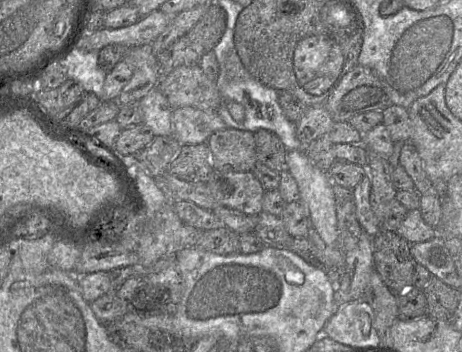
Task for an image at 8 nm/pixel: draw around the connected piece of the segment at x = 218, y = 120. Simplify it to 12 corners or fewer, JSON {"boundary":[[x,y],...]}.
{"boundary":[[172,111],[172,136],[182,145],[206,143],[226,127],[218,111]]}

